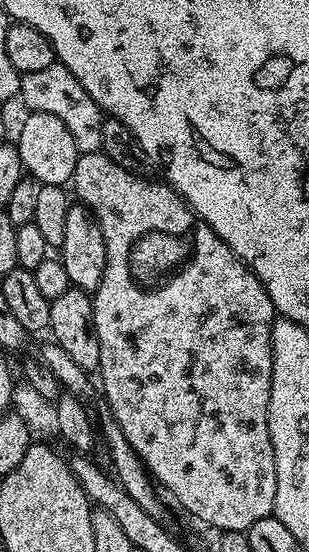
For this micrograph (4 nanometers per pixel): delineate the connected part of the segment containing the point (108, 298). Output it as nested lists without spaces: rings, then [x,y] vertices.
[[[103,152],[81,153],[74,167],[74,175],[70,182],[71,192],[75,200],[96,214],[96,220],[102,227],[102,239],[106,239],[106,271],[102,275],[102,283],[91,294],[92,322],[100,344],[100,368],[98,381],[104,384],[103,400],[110,407],[114,419],[118,419],[118,427],[122,427],[122,435],[130,439],[130,447],[139,455],[153,482],[169,498],[173,497],[192,517],[197,517],[204,525],[213,525],[216,531],[226,533],[243,533],[258,519],[273,516],[276,507],[276,464],[274,463],[274,447],[270,443],[270,427],[268,426],[268,408],[270,407],[270,387],[272,386],[272,322],[278,314],[270,295],[266,295],[266,287],[245,267],[244,262],[214,235],[214,231],[205,221],[197,220],[190,238],[190,256],[186,264],[171,274],[170,279],[161,289],[151,293],[148,289],[140,289],[141,282],[133,276],[130,263],[132,248],[141,236],[146,233],[164,232],[179,234],[188,229],[194,222],[192,208],[184,202],[183,197],[163,180],[147,181],[148,177],[138,173],[128,173],[124,167],[114,163]]]

